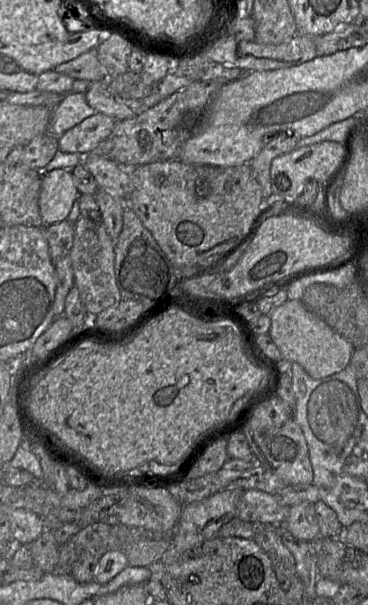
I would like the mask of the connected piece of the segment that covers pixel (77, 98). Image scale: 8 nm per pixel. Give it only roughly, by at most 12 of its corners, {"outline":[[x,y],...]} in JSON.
{"outline":[[84,93],[62,95],[47,133],[60,138],[97,111]]}

